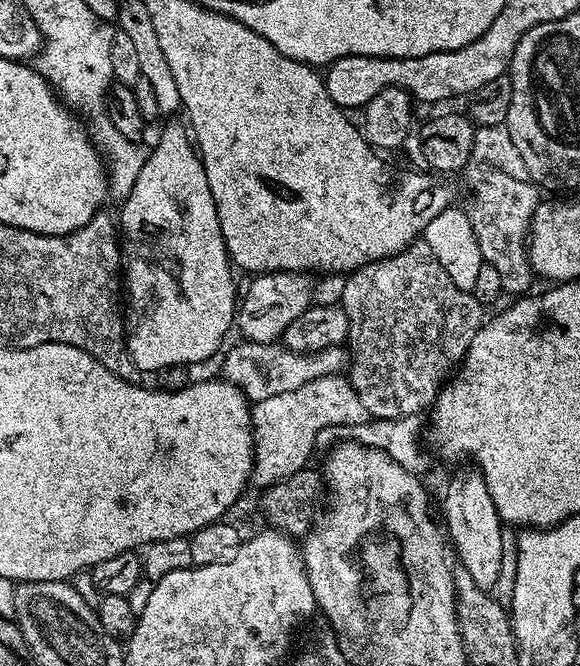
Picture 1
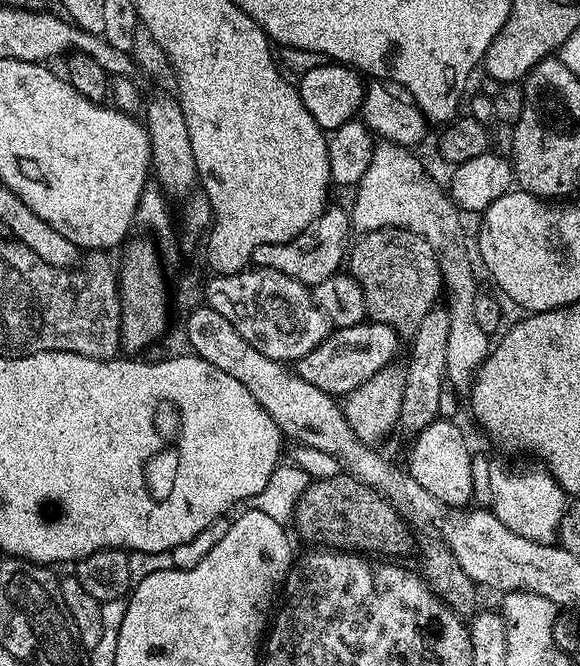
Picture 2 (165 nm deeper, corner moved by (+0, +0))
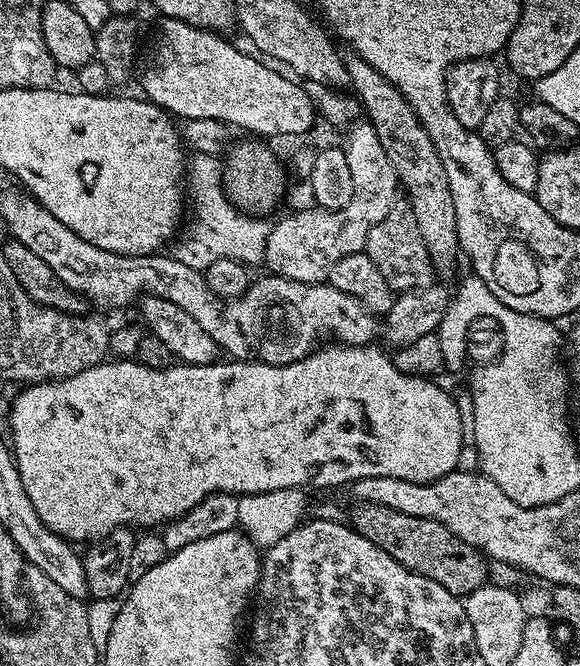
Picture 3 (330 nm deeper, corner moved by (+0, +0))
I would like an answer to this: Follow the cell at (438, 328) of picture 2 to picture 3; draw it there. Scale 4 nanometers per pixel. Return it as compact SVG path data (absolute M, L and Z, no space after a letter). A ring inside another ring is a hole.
M352 54L345 59L351 89L360 106L367 123L378 134L378 142L382 142L382 150L386 150L386 158L396 171L396 179L406 191L412 195L410 207L412 221L420 232L422 242L432 259L432 267L437 273L448 276L456 264L456 256L461 255L458 238L458 218L454 214L454 194L450 194L450 181L446 178L446 170L442 167L442 158L438 158L438 150L430 140L430 134L418 122L418 114L402 98L402 94L391 84L370 62Z

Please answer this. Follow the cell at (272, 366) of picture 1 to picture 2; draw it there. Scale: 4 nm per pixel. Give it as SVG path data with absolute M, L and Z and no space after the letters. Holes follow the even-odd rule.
M365 322L349 328L337 328L317 348L310 350L310 354L298 361L298 375L318 386L318 390L343 398L397 359L400 340L401 337L389 324Z

